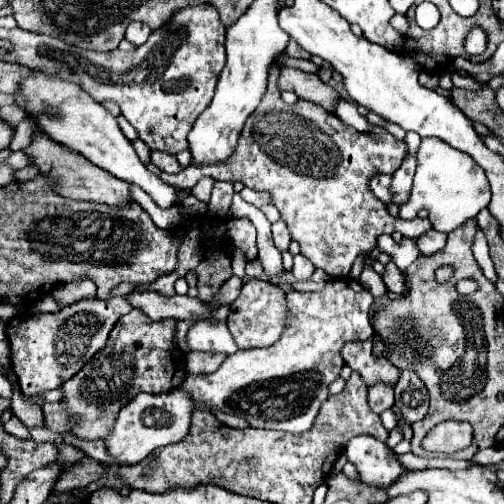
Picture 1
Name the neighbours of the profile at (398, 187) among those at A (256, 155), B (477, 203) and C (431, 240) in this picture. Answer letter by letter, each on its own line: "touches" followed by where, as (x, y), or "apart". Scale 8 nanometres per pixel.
A: touches (398, 167)
B: touches (412, 181)
C: apart

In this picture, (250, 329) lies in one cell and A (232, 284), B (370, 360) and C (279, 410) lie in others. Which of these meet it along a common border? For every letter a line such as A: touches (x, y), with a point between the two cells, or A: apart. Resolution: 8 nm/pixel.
A: touches (238, 294)
B: apart
C: touches (281, 333)

